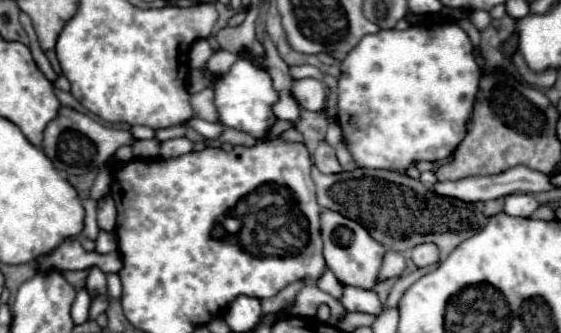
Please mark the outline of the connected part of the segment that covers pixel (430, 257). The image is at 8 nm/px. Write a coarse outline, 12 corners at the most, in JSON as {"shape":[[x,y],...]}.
{"shape":[[432,244],[412,248],[412,262],[422,268],[438,262]]}

